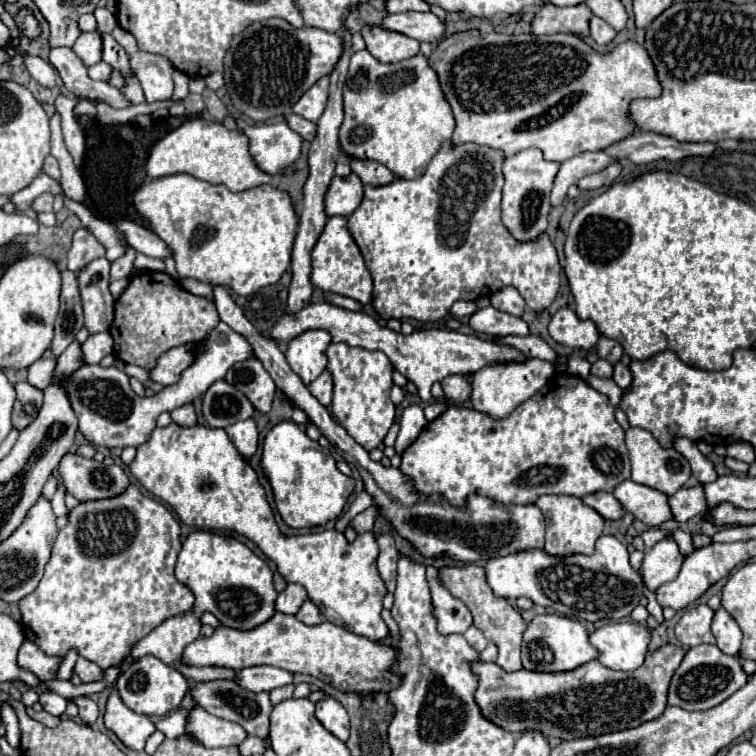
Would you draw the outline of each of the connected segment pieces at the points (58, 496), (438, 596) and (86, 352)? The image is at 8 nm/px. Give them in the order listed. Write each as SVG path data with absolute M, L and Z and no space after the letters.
M59 484L59 488L57 488L55 496L51 498L51 504L53 504L53 510L55 510L55 514L57 514L57 516L63 516L63 514L67 514L67 512L69 512L69 510L65 508L65 494L67 494L65 486L63 486L63 484Z
M429 566L427 568L427 580L433 596L433 606L435 606L435 616L437 616L437 630L441 634L463 634L471 624L471 612L467 606L455 598L439 580L439 572Z
M109 332L105 334L93 334L87 338L87 342L81 346L83 360L87 364L99 364L105 356L113 354L113 338Z

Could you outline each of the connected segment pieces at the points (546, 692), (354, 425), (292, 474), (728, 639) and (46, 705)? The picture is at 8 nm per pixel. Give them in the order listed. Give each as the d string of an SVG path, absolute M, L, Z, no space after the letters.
M667 644L649 652L645 666L631 672L617 672L593 660L573 670L573 674L533 674L529 670L503 672L493 662L477 662L473 664L473 670L479 674L475 698L485 718L513 734L521 734L521 730L529 728L561 740L609 734L637 728L663 714L671 676L679 668L683 656L685 648Z
M329 344L327 348L327 370L333 376L333 404L331 404L331 412L337 418L337 422L347 430L347 434L361 444L367 452L375 450L389 426L395 420L395 404L391 402L389 394L391 394L391 372L393 372L393 364L389 362L389 358L375 350L365 350L365 348L353 348L347 344Z
M279 422L267 432L261 452L261 470L269 478L277 512L289 528L297 530L335 520L355 488L353 478L335 468L331 452L313 442L295 422Z
M719 608L713 614L713 622L711 622L711 634L715 636L715 646L729 656L735 656L739 652L741 646L741 628L737 626L737 622L733 620L733 616L725 610Z
M41 692L39 694L39 704L43 706L45 712L49 712L53 716L61 716L65 712L65 708L67 708L67 700L61 698L55 692Z

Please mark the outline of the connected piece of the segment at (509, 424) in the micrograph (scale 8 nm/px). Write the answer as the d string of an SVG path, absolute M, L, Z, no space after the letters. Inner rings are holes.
M557 372L543 388L545 390L539 390L533 398L529 398L527 402L517 406L511 412L511 416L505 418L505 420L493 420L487 414L481 414L481 412L471 410L471 408L449 406L437 420L427 424L425 430L421 432L421 436L403 452L403 462L401 462L403 470L401 472L407 474L413 480L415 488L421 494L441 494L447 502L451 502L455 506L463 506L463 502L469 494L481 494L481 496L487 496L487 498L499 500L503 504L533 504L543 494L569 494L569 496L581 498L581 496L587 496L587 494L593 494L593 492L599 492L599 490L611 492L613 486L617 486L625 478L629 478L631 464L629 464L629 452L627 452L627 446L625 446L625 434L623 434L623 428L615 420L615 408L609 402L609 398L605 398L603 394L593 390L585 380L581 380L577 376L571 376L567 372Z

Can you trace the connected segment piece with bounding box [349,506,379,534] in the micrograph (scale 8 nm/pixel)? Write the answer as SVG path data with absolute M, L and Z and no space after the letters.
M375 506L367 508L365 512L357 514L357 516L355 516L355 518L349 522L349 528L353 528L357 534L373 530L373 522L375 522L375 518L377 518L377 512L379 512L379 510L377 510Z

